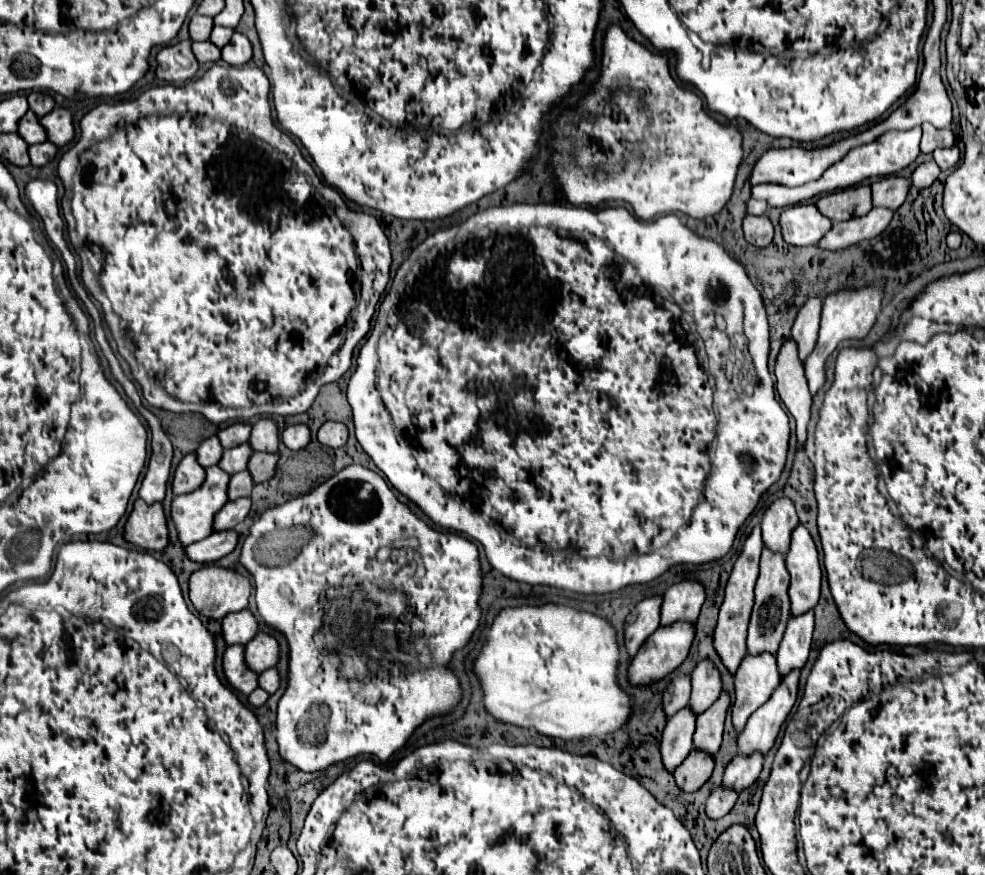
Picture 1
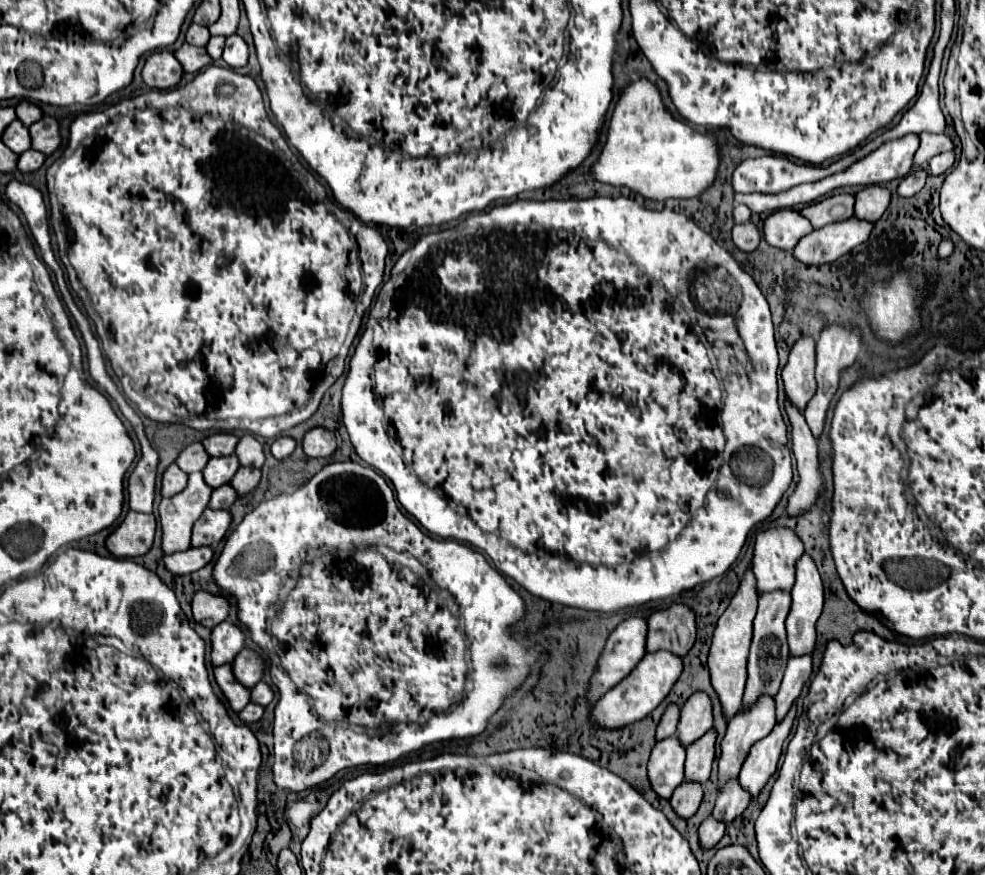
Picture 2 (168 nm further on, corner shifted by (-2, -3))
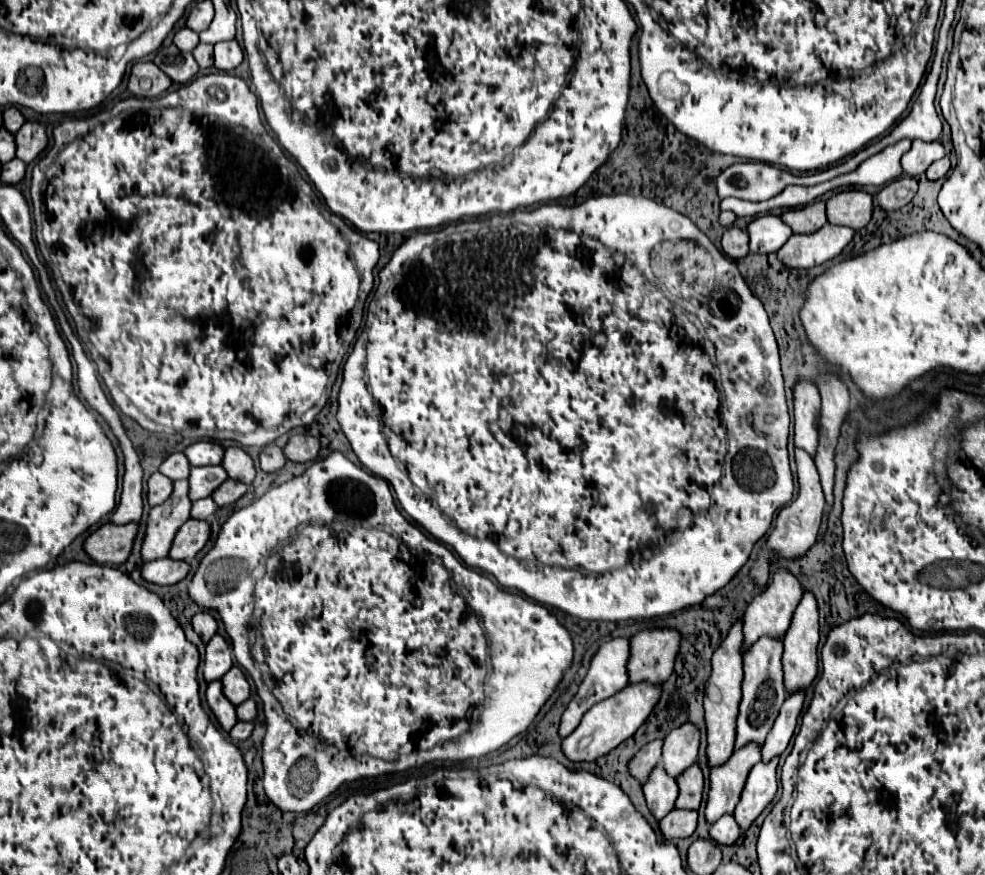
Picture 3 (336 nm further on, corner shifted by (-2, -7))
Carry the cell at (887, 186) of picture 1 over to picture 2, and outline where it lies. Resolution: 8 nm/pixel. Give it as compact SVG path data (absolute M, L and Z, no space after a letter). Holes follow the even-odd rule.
M865 187L855 193L855 217L875 223L889 205L891 193L885 187Z

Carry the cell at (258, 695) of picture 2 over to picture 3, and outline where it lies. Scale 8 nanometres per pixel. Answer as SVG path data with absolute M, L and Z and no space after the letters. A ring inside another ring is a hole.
M253 699L243 701L237 707L237 717L239 717L239 721L255 721L255 717L257 717L257 703Z

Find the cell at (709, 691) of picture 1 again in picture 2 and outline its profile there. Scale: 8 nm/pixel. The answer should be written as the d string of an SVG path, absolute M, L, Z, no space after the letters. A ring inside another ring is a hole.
M695 693L681 709L681 717L677 723L677 739L681 747L689 747L699 737L703 737L713 725L711 715L711 699L705 693Z

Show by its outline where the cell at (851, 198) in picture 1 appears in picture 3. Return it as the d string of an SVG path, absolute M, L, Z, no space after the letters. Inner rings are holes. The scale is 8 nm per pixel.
M815 201L807 207L785 211L781 219L793 229L793 233L815 233L827 223L825 201Z

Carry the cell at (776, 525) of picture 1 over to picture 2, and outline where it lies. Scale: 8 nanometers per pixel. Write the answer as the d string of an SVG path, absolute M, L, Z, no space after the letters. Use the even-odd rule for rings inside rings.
M777 527L759 533L755 543L755 555L753 555L753 575L757 581L757 595L773 593L773 591L789 593L795 583L795 565L801 555L803 555L803 543L795 539L795 533L791 529Z

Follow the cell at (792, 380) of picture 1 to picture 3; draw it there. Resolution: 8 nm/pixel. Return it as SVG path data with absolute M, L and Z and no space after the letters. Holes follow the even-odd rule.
M795 449L795 463L797 463L797 479L799 479L799 495L795 501L791 501L787 507L783 507L777 515L777 523L775 523L775 531L769 535L767 539L767 551L763 551L757 559L757 563L751 569L751 579L759 585L765 585L769 579L769 561L775 555L793 559L793 557L801 557L805 555L807 547L811 547L817 541L819 535L819 523L823 519L823 507L827 505L827 501L823 499L823 487L819 483L819 471L811 459L811 455L807 455L807 451L799 451Z

